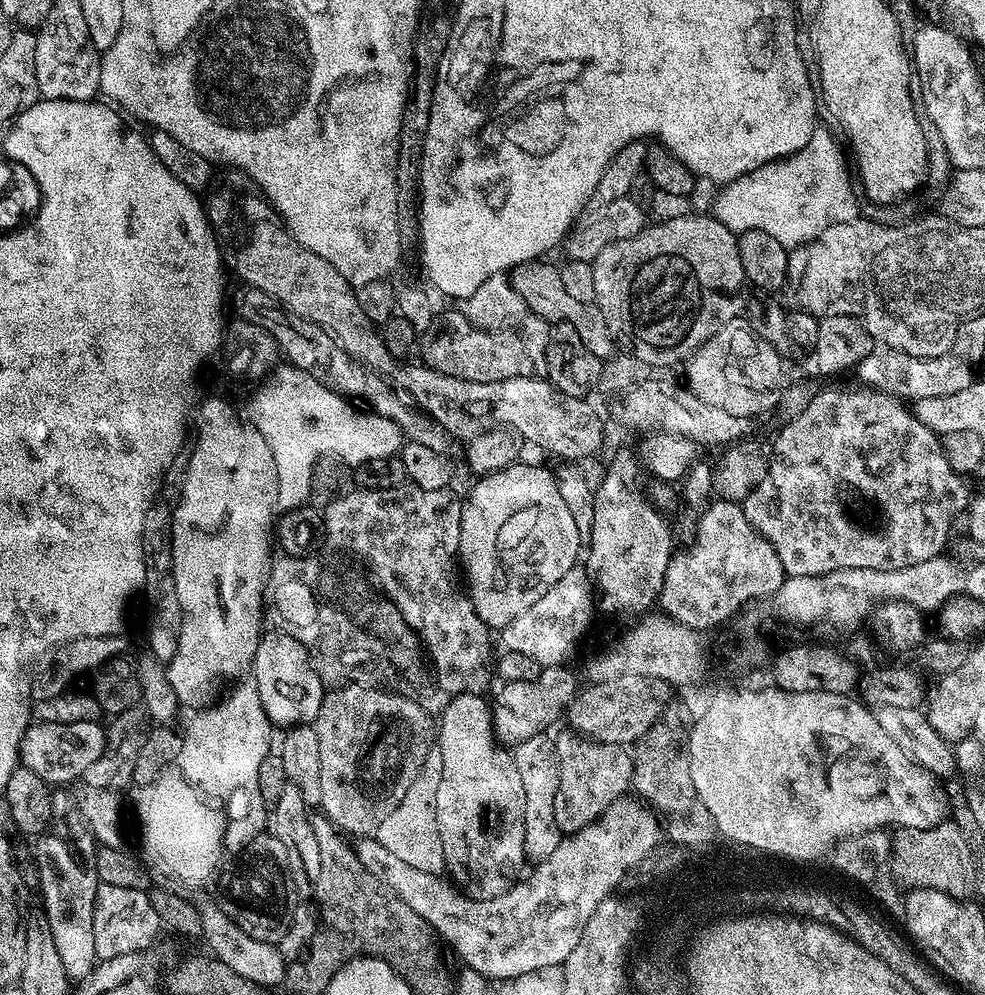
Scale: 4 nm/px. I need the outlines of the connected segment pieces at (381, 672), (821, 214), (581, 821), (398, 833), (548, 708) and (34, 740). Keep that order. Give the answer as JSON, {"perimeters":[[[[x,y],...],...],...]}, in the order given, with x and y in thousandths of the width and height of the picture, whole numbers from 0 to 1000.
{"perimeters":[[[[409,484],[403,490],[365,490],[353,493],[349,497],[343,497],[328,512],[329,516],[329,545],[325,548],[323,554],[315,559],[289,559],[285,558],[283,561],[277,562],[276,570],[272,576],[272,589],[270,592],[270,619],[274,624],[276,622],[275,630],[282,635],[289,635],[298,641],[303,641],[303,645],[312,652],[316,658],[316,664],[321,668],[321,676],[325,678],[325,684],[331,689],[348,689],[354,687],[372,687],[391,692],[402,696],[403,699],[414,699],[418,704],[424,706],[424,710],[435,712],[437,706],[435,705],[435,655],[439,658],[439,667],[443,670],[443,683],[447,686],[447,691],[452,695],[452,701],[458,702],[460,699],[468,699],[470,695],[481,695],[484,697],[490,696],[491,690],[495,687],[495,675],[497,679],[497,664],[501,662],[502,654],[499,655],[499,643],[502,647],[502,639],[494,627],[489,625],[489,621],[485,621],[485,617],[479,608],[479,600],[475,598],[474,594],[469,590],[469,571],[465,566],[467,558],[467,534],[469,533],[469,513],[471,512],[468,499],[463,499],[459,492],[455,490],[446,490],[445,492],[430,492],[423,490],[417,484]]],[[[829,127],[822,143],[818,143],[818,147],[814,147],[804,157],[775,165],[770,171],[758,173],[748,181],[742,181],[728,193],[731,194],[728,195],[721,213],[729,223],[733,223],[733,227],[748,235],[757,231],[778,231],[778,235],[784,236],[801,251],[807,251],[811,245],[819,246],[843,227],[858,225],[874,216],[873,209],[869,206],[869,193],[865,190],[865,181],[861,178],[861,165],[857,162],[857,153],[853,150],[852,143],[837,130],[837,127]]],[[[580,738],[566,744],[566,767],[569,785],[566,798],[562,802],[562,826],[571,838],[589,835],[604,826],[623,805],[632,801],[642,792],[642,758],[637,751],[627,748],[613,748],[610,744]]],[[[440,754],[435,757],[424,782],[420,782],[420,790],[412,794],[412,802],[400,810],[400,818],[396,818],[396,822],[392,822],[392,826],[388,826],[380,837],[381,842],[390,847],[394,855],[399,855],[402,861],[443,879],[452,875],[449,842],[445,838],[443,821],[445,786],[449,786],[449,758],[446,754]]],[[[556,669],[546,677],[546,681],[542,681],[538,685],[515,685],[511,688],[512,692],[504,699],[504,705],[498,705],[499,714],[499,734],[504,737],[504,743],[509,749],[523,750],[532,748],[538,742],[555,737],[556,731],[563,726],[564,723],[574,719],[575,713],[581,704],[585,701],[587,694],[587,686],[585,687],[585,679],[581,675],[576,675],[573,669]]],[[[59,726],[29,727],[24,735],[24,741],[20,743],[19,767],[26,774],[35,774],[39,782],[43,782],[50,790],[69,790],[72,784],[81,784],[99,762],[106,757],[108,732],[105,727],[95,726],[71,726],[60,728]]]]}

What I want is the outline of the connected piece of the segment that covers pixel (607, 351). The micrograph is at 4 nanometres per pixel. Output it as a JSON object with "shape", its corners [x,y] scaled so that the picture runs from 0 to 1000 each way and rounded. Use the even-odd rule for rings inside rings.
{"shape":[[[545,259],[543,261],[535,261],[533,265],[527,265],[519,270],[518,280],[522,291],[526,291],[526,295],[530,299],[533,311],[539,317],[548,318],[557,324],[581,324],[584,318],[589,314],[589,326],[587,325],[587,333],[593,347],[602,354],[608,362],[616,363],[622,357],[623,339],[617,330],[615,320],[609,315],[609,311],[599,306],[588,306],[583,304],[583,299],[579,299],[579,295],[575,295],[575,287],[571,283],[571,275],[568,268],[562,264],[555,265],[555,260]]]}

